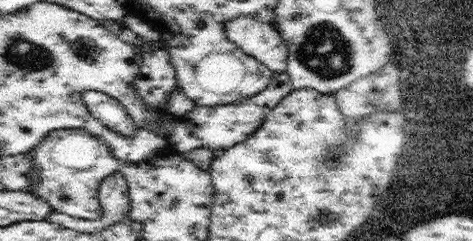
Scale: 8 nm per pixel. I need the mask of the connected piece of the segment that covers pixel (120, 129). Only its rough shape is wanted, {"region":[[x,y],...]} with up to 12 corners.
{"region":[[99,91],[81,99],[105,129],[125,137],[135,121],[117,99]]}

